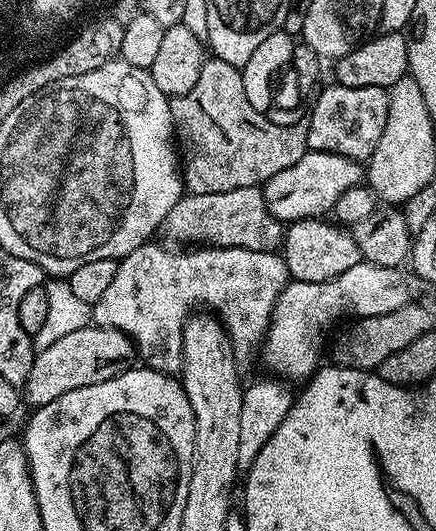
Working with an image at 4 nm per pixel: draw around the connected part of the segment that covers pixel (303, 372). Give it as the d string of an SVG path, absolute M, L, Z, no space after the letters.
M361 261L346 269L346 273L337 279L325 283L285 283L272 306L263 336L265 365L274 374L285 375L288 379L304 381L315 375L322 363L322 351L318 347L320 323L335 319L339 324L345 315L378 315L406 306L413 295L412 287L402 272L394 267L379 267Z

